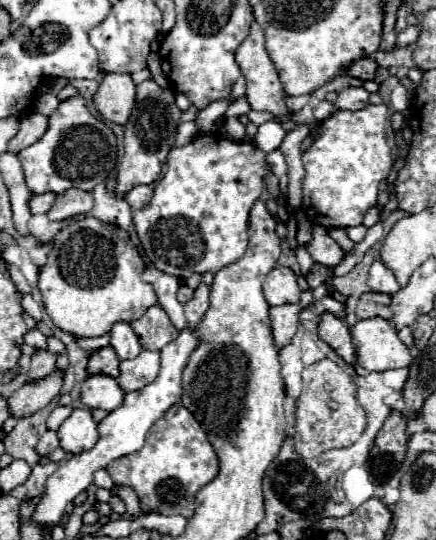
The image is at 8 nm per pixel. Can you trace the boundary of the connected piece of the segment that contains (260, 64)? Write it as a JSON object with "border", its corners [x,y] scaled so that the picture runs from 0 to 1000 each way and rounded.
{"border":[[[589,39],[576,43],[576,57],[571,57],[571,69],[557,76],[557,83],[548,83],[544,98],[539,98],[539,109],[553,124],[553,135],[562,139],[567,146],[567,187],[576,191],[576,202],[589,202],[589,206],[617,206],[631,213],[635,224],[658,224],[663,213],[658,213],[658,202],[654,202],[654,172],[649,172],[649,161],[644,161],[644,150],[640,150],[640,139],[635,139],[635,128],[626,120],[626,113],[617,109],[612,94],[608,94],[608,69],[603,69],[603,54]]]}

